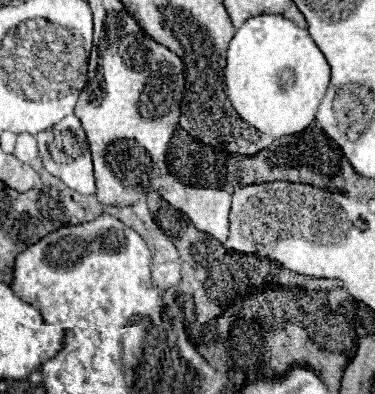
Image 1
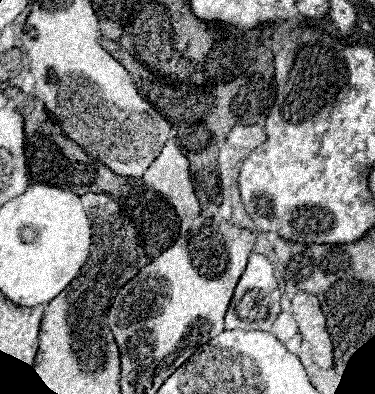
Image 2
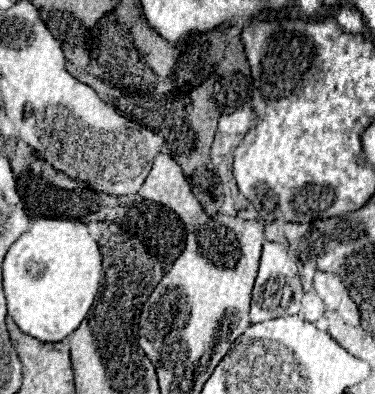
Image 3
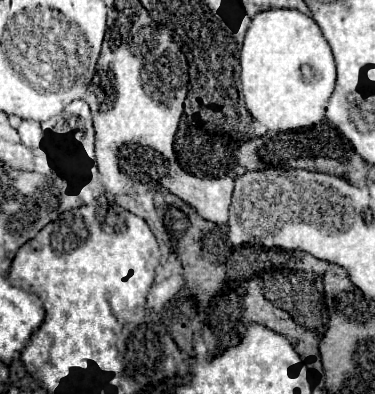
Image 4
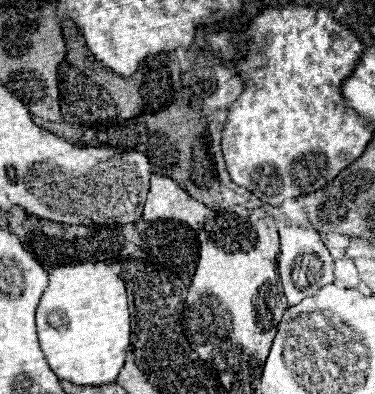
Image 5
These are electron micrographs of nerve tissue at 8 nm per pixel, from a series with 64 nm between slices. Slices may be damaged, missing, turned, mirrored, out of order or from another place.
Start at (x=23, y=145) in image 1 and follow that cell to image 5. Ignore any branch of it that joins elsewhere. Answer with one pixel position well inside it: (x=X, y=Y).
(x=345, y=273)

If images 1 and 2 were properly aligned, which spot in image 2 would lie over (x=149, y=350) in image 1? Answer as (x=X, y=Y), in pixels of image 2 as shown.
(x=313, y=98)

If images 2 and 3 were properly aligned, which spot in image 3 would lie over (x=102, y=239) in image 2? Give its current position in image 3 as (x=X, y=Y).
(x=114, y=256)

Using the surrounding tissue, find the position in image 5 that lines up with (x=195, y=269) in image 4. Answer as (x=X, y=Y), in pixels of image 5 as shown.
(x=183, y=125)

